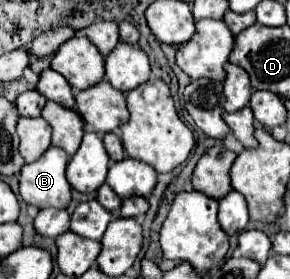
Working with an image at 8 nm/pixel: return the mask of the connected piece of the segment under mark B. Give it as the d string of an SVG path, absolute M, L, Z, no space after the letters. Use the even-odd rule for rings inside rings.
M49 147L37 161L27 163L19 177L19 193L25 203L39 209L65 209L71 201L71 185L65 177L69 155L59 147Z

